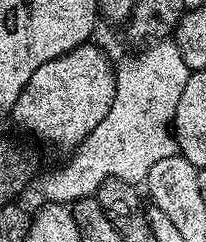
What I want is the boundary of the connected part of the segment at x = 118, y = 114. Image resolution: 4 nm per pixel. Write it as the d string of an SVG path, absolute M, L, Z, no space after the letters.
M154 42L149 45L134 61L126 60L121 65L117 65L114 77L116 78L116 94L112 98L112 110L84 138L84 142L79 147L73 149L72 162L70 162L70 176L72 176L72 188L65 188L63 184L42 184L42 175L37 175L21 191L16 202L25 212L36 213L46 204L73 204L84 197L93 197L98 190L98 185L94 184L94 176L103 176L105 180L126 180L129 184L137 185L145 181L148 170L156 166L156 162L161 162L163 158L172 158L179 155L178 143L174 137L174 115L176 106L180 106L180 94L184 94L184 86L188 82L190 72L180 67L179 61L166 60L166 47L162 42Z

